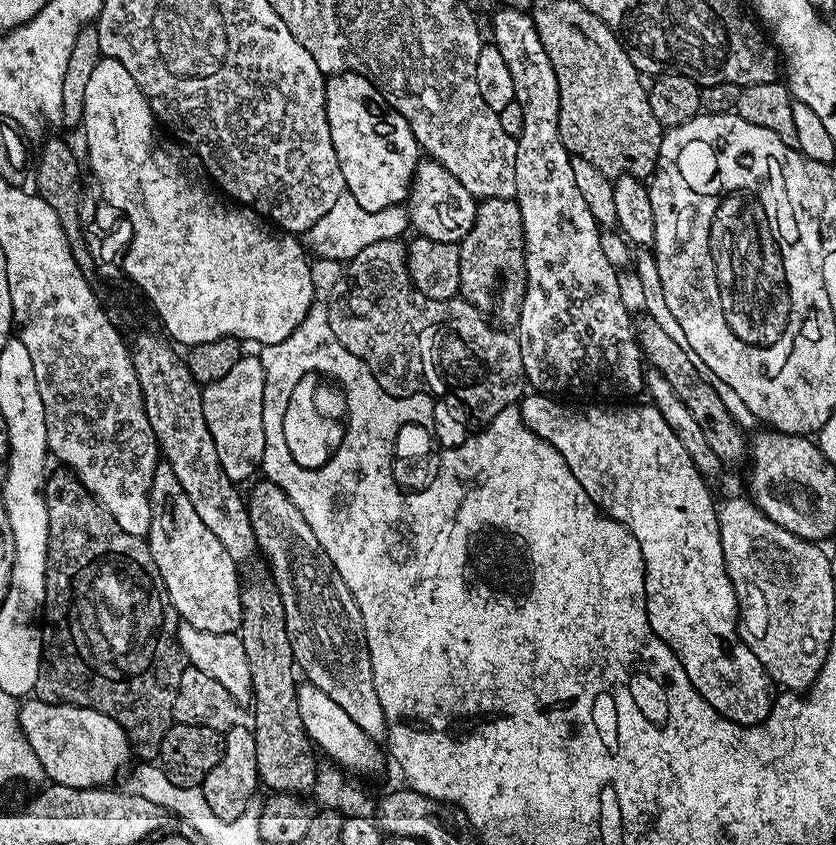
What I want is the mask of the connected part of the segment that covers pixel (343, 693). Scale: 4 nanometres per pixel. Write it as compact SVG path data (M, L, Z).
M306 518L288 524L288 532L280 532L276 540L284 540L284 556L288 556L288 576L292 576L292 600L296 600L296 620L286 620L292 659L307 683L322 694L334 698L370 739L385 739L388 720L384 717L378 690L372 681L370 650L358 606L338 570L330 562L326 550L314 538L314 530Z

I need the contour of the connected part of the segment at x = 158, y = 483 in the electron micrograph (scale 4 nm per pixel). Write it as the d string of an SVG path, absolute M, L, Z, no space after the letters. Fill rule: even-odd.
M157 463L156 473L150 486L150 506L153 508L155 515L152 518L152 525L148 527L147 542L150 554L160 571L162 582L170 594L170 602L176 608L177 617L183 623L189 624L192 628L206 630L214 634L226 634L227 632L236 632L240 626L242 618L242 606L240 605L240 589L242 579L238 573L238 565L226 554L226 549L222 547L222 542L206 530L202 518L190 506L190 498L178 486L178 478L174 478L174 470L166 463Z

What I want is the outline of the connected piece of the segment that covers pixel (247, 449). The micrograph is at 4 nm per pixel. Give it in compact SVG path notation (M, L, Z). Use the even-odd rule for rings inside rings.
M241 355L240 360L218 382L203 389L202 410L206 414L206 426L214 446L218 450L218 462L226 470L226 478L234 482L251 481L264 463L266 434L262 426L262 406L264 405L264 367L259 355Z

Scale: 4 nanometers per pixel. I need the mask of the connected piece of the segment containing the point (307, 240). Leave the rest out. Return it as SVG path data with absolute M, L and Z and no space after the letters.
M344 191L330 210L314 226L307 229L302 240L307 251L317 259L347 262L355 259L357 254L374 242L399 239L409 226L410 221L405 207L396 205L381 212L364 210L352 194Z

